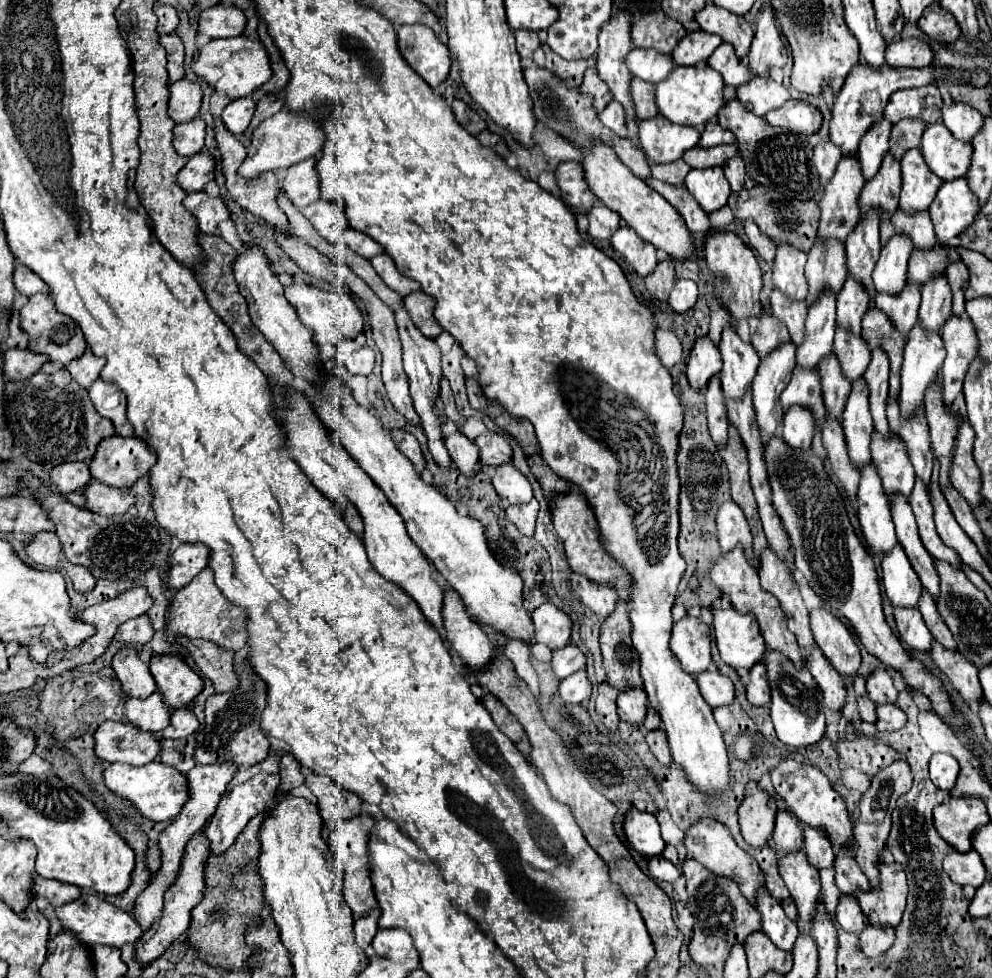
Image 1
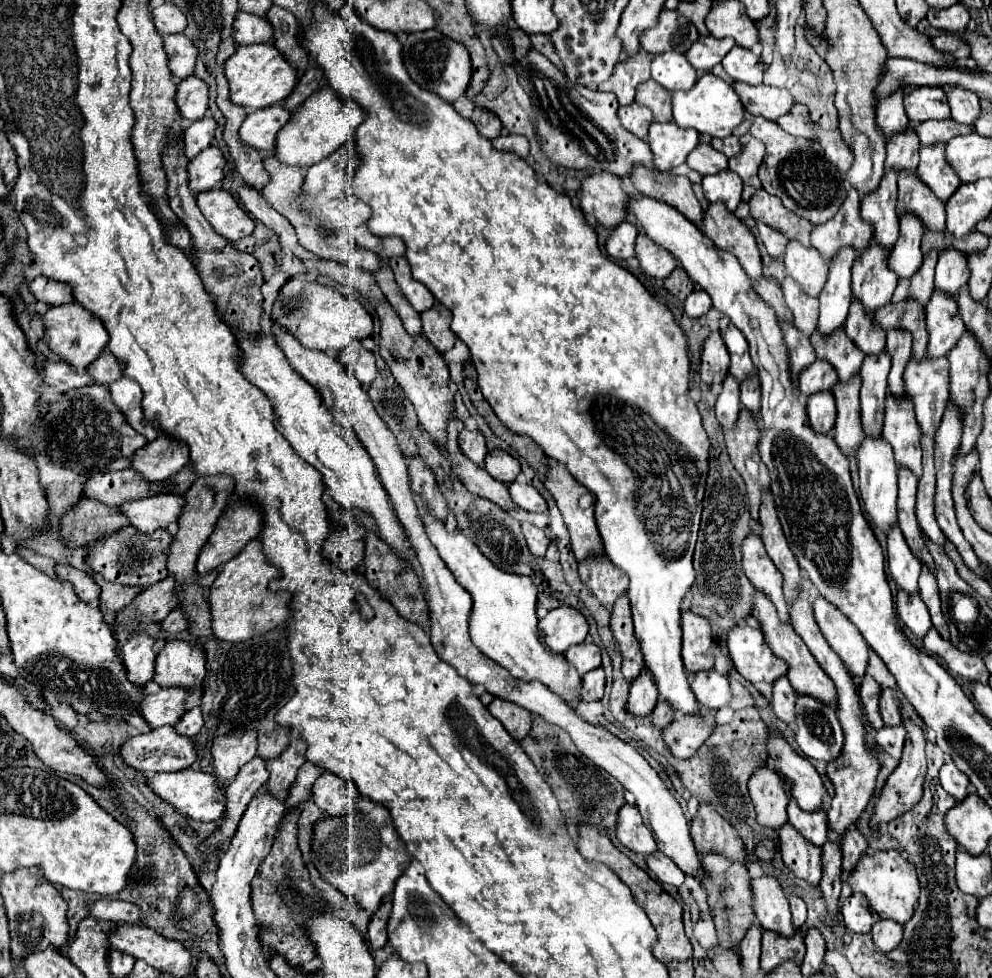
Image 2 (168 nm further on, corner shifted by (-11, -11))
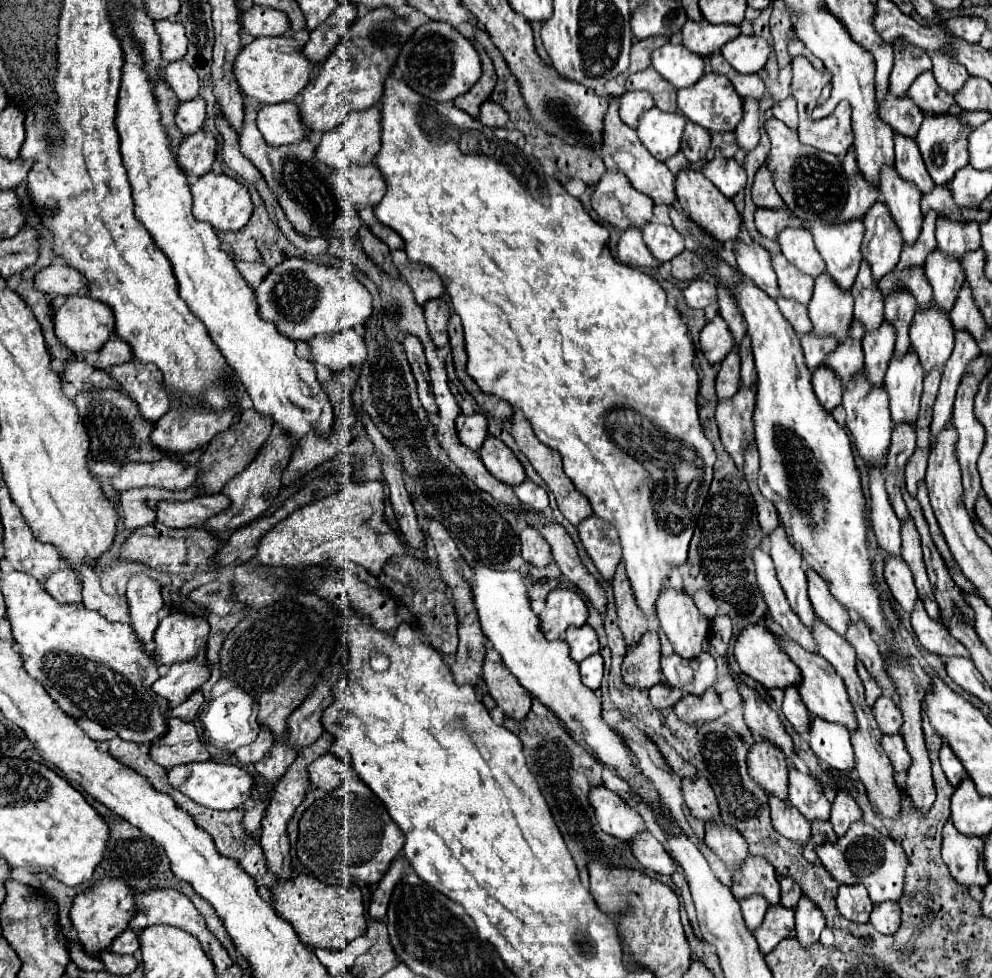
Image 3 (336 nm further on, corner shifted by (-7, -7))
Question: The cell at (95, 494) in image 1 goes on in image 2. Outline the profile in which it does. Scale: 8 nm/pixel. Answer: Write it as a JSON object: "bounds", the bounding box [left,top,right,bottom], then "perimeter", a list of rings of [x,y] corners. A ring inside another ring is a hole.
{"bounds":[119,493,185,531],"perimeter":[[[165,493],[157,497],[123,503],[119,509],[123,511],[123,515],[131,521],[135,529],[155,531],[155,529],[167,529],[169,523],[177,523],[183,503],[185,501],[181,495]]]}

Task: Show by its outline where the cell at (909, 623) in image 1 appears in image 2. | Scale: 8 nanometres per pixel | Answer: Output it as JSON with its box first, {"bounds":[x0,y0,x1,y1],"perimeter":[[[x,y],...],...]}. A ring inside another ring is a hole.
{"bounds":[897,589,931,637],"perimeter":[[[903,589],[897,591],[897,613],[901,621],[917,635],[923,637],[931,629],[931,619],[927,605],[923,605],[921,597],[917,593],[903,593]]]}

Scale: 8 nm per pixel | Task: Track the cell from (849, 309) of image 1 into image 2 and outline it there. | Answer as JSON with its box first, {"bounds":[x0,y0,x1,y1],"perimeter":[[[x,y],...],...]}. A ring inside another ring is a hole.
{"bounds":[853,241,897,313],"perimeter":[[[871,241],[867,253],[855,259],[853,265],[853,297],[865,305],[865,311],[871,313],[887,305],[897,287],[897,277],[887,269],[889,257],[883,257],[883,249]]]}

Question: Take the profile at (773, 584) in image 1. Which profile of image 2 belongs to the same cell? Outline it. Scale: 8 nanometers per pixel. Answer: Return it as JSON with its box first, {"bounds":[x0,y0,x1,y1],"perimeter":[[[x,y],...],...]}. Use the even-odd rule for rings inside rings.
{"bounds":[759,489,801,603],"perimeter":[[[763,489],[763,505],[759,509],[759,523],[761,523],[761,539],[763,545],[769,553],[769,557],[773,559],[773,563],[777,565],[777,569],[783,573],[785,583],[783,583],[783,591],[787,597],[787,603],[791,603],[793,593],[799,589],[801,585],[801,575],[799,575],[799,563],[795,561],[795,555],[791,553],[787,539],[781,531],[779,519],[777,519],[777,511],[775,511],[775,501],[771,497],[769,489]]]}

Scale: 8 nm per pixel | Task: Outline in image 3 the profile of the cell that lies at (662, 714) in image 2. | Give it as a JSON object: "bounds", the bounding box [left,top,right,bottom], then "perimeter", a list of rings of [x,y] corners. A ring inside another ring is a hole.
{"bounds":[649,683,683,709],"perimeter":[[[657,683],[649,689],[649,699],[653,705],[657,705],[657,709],[667,709],[673,707],[679,699],[683,697],[683,691],[667,685],[667,683]]]}

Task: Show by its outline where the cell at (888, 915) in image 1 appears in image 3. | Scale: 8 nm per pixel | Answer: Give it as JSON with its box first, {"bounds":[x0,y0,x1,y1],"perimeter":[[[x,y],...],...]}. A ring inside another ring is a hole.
{"bounds":[819,821,909,905],"perimeter":[[[863,821],[851,825],[849,833],[845,833],[835,845],[823,845],[823,849],[819,849],[819,859],[839,883],[863,883],[875,905],[883,901],[897,903],[903,895],[905,869],[909,865],[909,859],[899,843],[895,843],[891,837],[883,837],[873,825],[867,825]]]}

